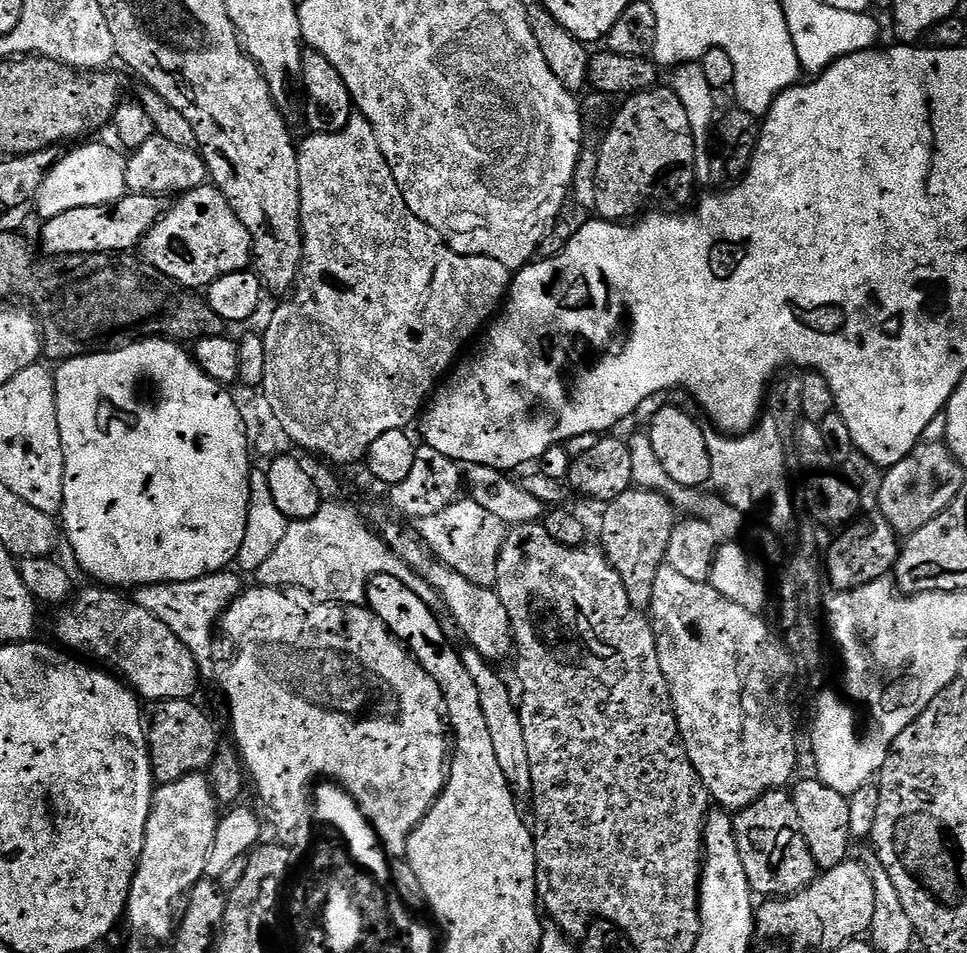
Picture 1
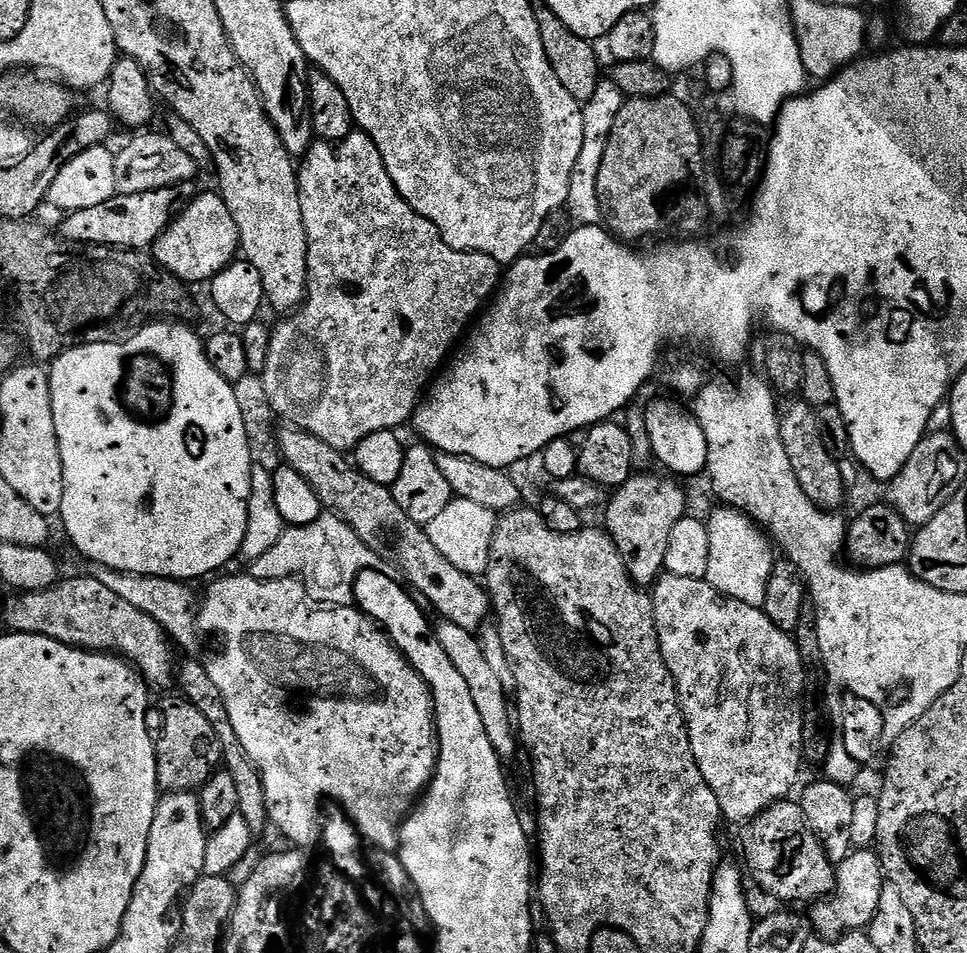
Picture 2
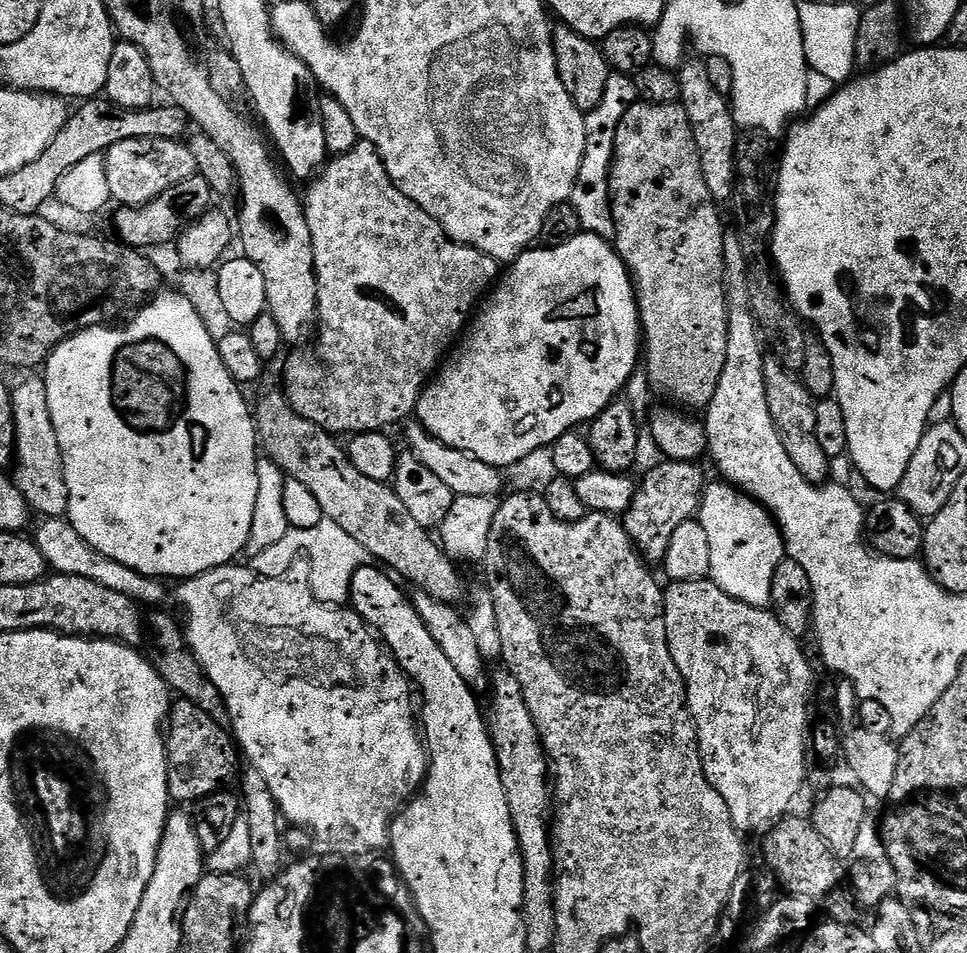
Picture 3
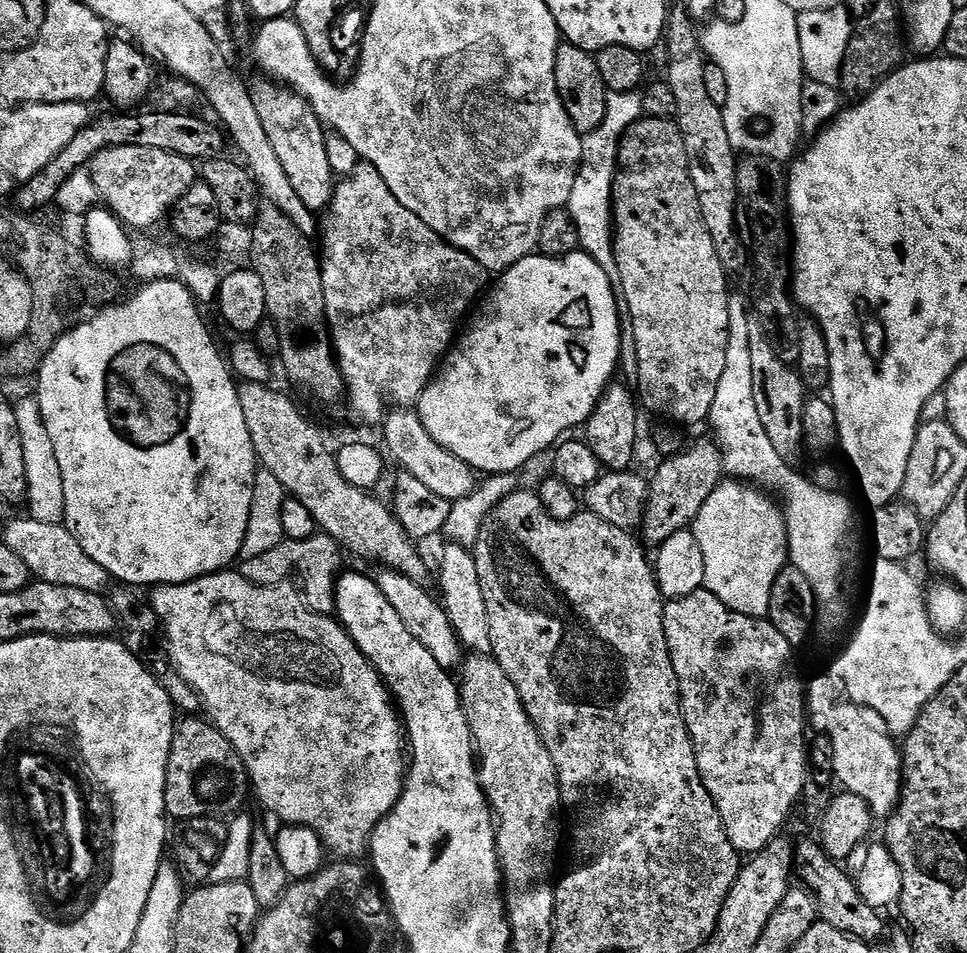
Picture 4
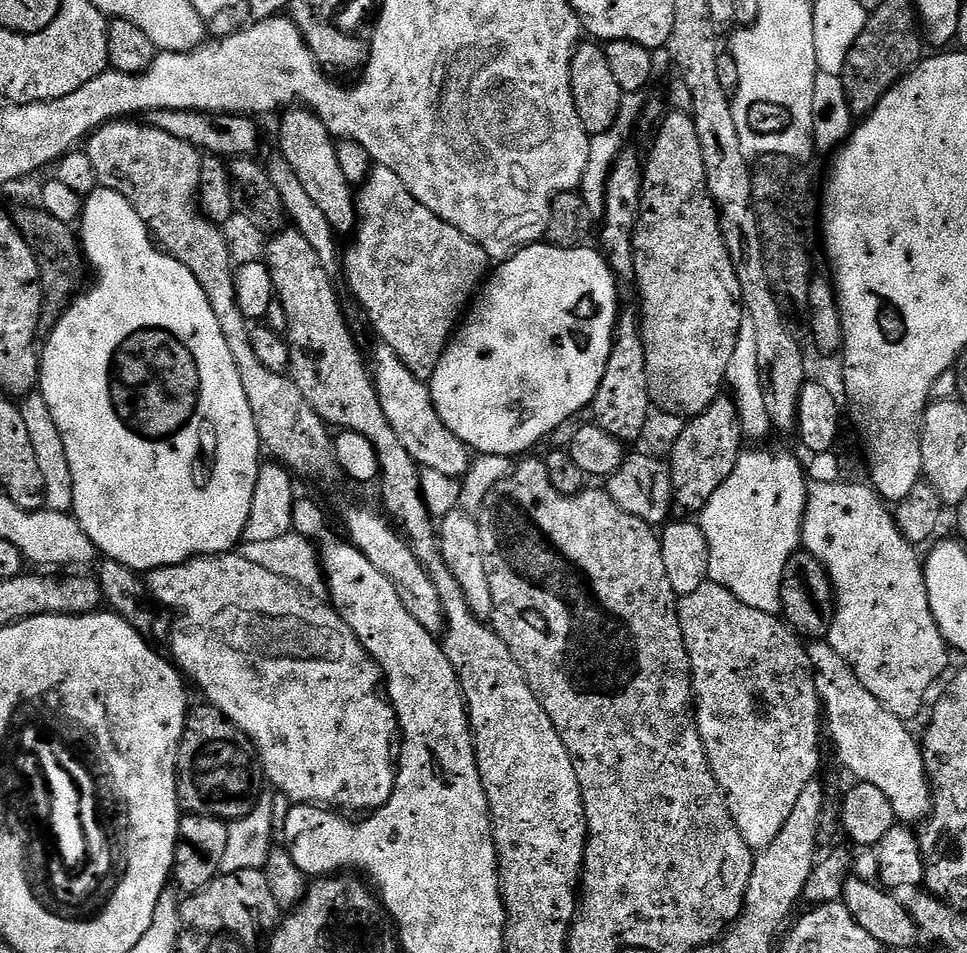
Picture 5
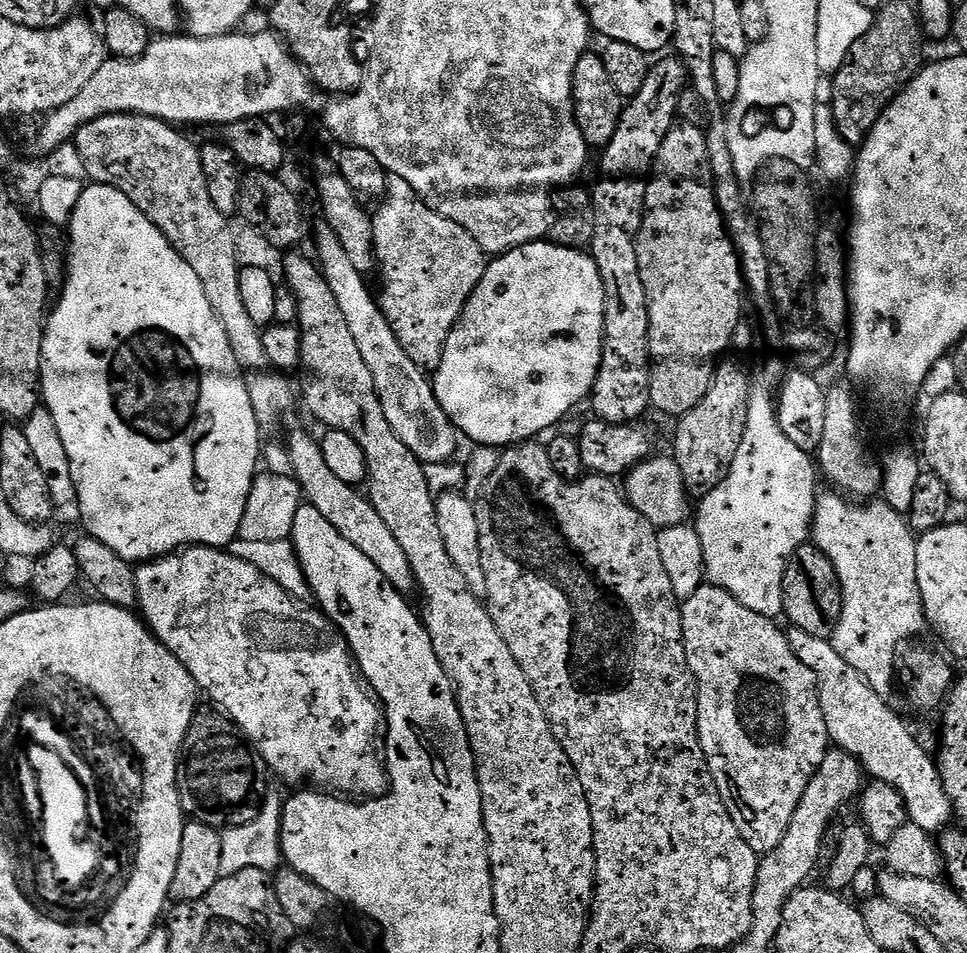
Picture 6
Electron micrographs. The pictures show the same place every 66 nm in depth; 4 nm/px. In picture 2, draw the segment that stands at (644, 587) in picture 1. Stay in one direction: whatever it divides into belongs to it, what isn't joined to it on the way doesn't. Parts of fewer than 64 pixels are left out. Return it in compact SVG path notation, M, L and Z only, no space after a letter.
M633 474L621 488L611 493L603 509L603 527L618 546L630 578L645 590L651 589L660 579L666 562L666 550L670 547L670 534L689 511L688 496L680 485L683 483L671 475L660 475L664 476Z

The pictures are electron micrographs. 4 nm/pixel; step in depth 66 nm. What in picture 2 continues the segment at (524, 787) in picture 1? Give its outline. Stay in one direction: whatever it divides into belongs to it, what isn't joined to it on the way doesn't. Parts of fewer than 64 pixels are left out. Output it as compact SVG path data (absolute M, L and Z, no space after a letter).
M440 622L435 625L438 642L442 642L442 650L450 654L450 662L454 662L458 674L470 686L470 695L474 698L474 706L482 717L482 726L486 726L486 734L490 737L490 746L500 755L501 761L508 762L508 759L518 748L518 728L514 723L514 712L510 707L510 695L502 690L502 684L493 675L493 670L486 662L485 655L480 645L480 637L470 630L462 630L462 626L456 626L447 622Z

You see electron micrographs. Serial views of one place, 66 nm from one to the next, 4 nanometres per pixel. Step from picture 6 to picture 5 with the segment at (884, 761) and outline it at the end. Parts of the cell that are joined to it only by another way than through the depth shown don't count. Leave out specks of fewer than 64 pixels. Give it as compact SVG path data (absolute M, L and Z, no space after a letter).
M812 642L807 645L808 657L812 663L812 669L816 671L816 689L820 695L822 705L822 720L826 725L826 732L832 735L832 744L844 763L848 772L856 775L855 779L862 784L873 784L890 798L890 804L894 810L897 821L904 826L916 826L928 819L932 811L932 790L928 778L928 771L924 768L924 754L921 745L912 737L909 725L896 716L883 702L874 698L866 686L856 676L852 669L826 642Z

